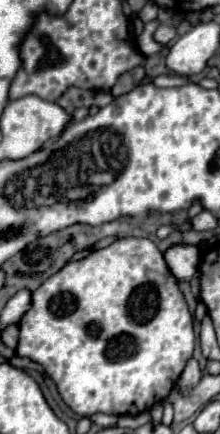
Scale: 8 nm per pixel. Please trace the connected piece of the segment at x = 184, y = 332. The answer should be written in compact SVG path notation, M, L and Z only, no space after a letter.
M126 237L126 239L116 239L112 245L90 253L84 259L78 261L70 261L66 267L62 267L58 273L54 273L50 279L46 279L32 295L32 307L26 311L26 315L20 319L18 323L20 327L20 341L16 347L16 355L18 357L28 357L32 361L36 361L48 375L50 379L56 383L56 389L60 393L60 397L64 399L64 403L78 415L82 417L90 417L94 413L108 413L108 415L138 415L144 411L150 411L152 405L162 403L166 399L166 395L174 389L180 373L184 371L188 359L194 353L194 343L196 343L196 335L194 335L194 323L192 323L192 313L188 309L188 303L182 295L182 291L178 289L178 281L176 277L170 273L166 259L162 255L162 251L150 241L150 239L136 239L136 237Z

